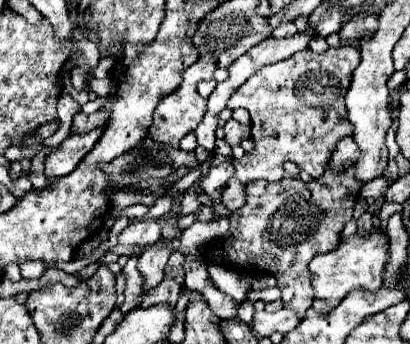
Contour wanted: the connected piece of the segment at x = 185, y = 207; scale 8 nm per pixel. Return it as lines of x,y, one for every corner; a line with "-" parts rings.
184,195
182,203
180,203
180,215
188,215
192,211
198,209
198,195

